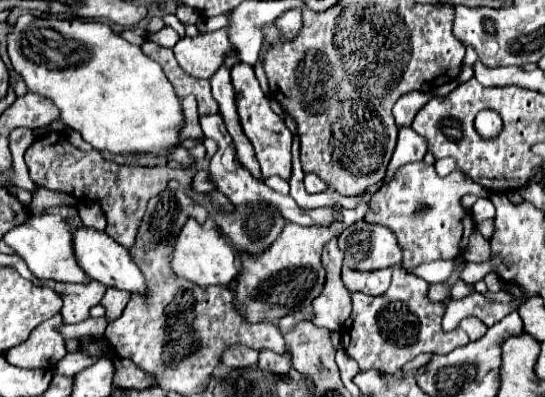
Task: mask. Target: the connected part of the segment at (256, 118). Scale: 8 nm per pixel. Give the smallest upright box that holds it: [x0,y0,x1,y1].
[231,63,293,181]

